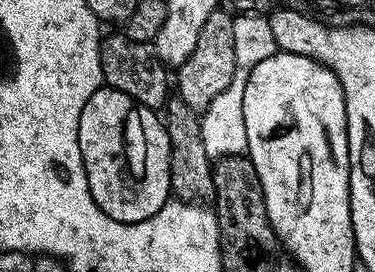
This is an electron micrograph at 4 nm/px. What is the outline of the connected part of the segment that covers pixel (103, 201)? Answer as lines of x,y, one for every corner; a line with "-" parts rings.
100,87
81,111
79,142
89,191
105,215
136,225
157,215
172,196
171,144
156,110
138,105
121,91

